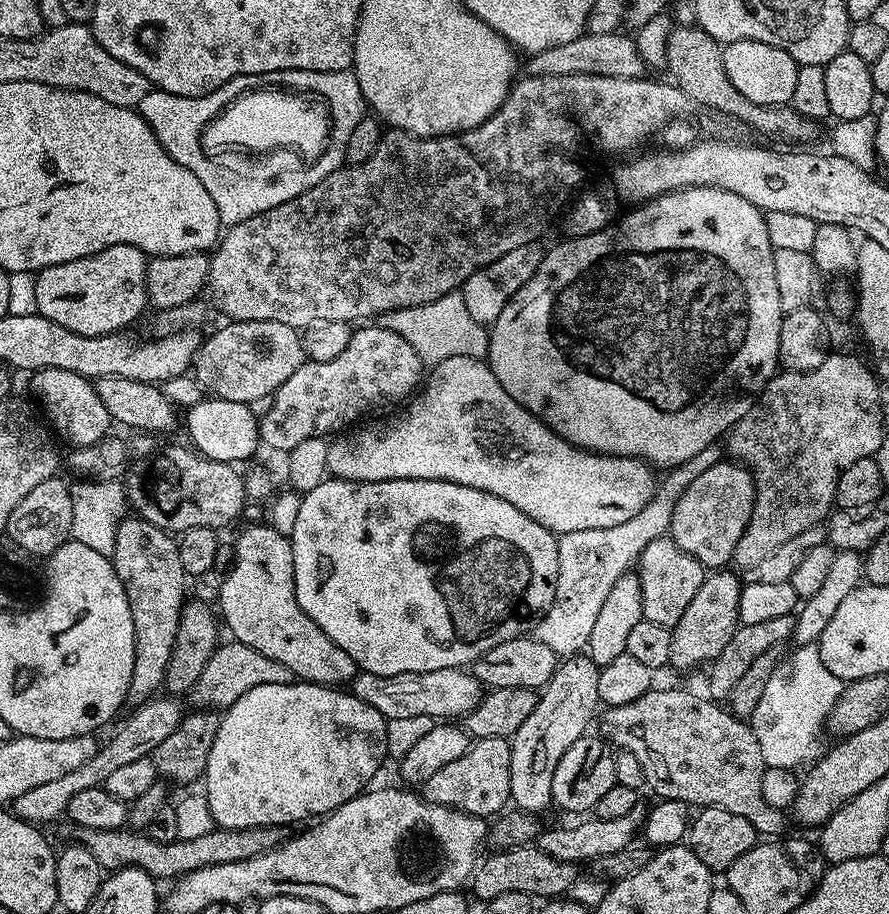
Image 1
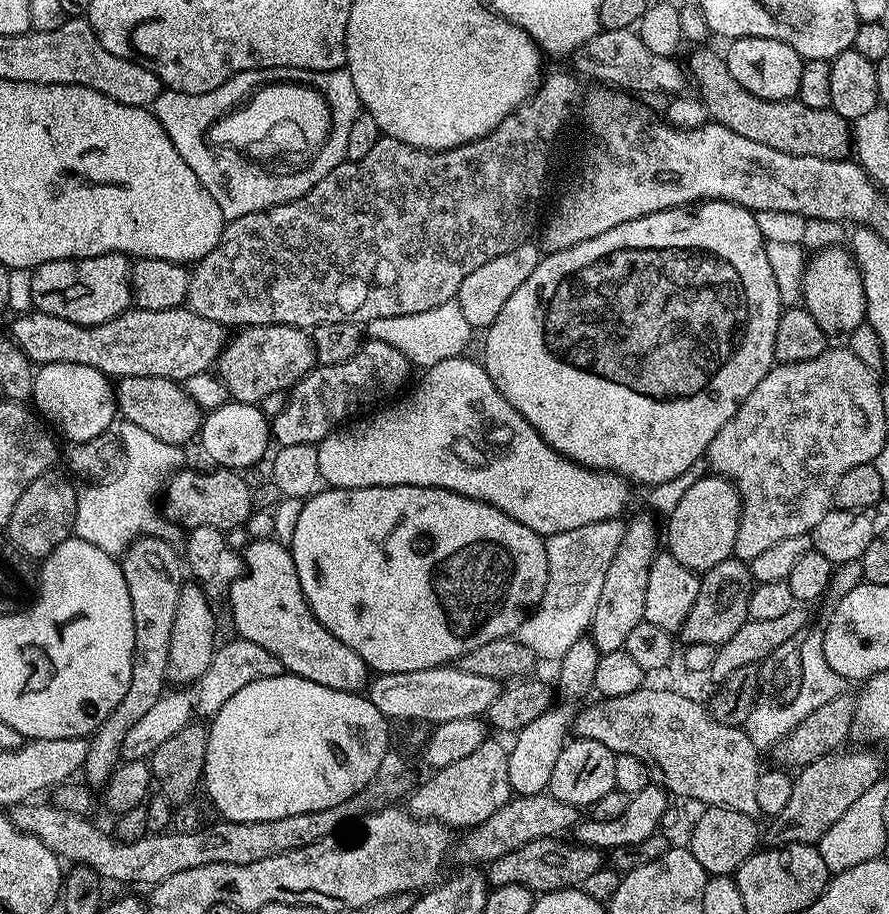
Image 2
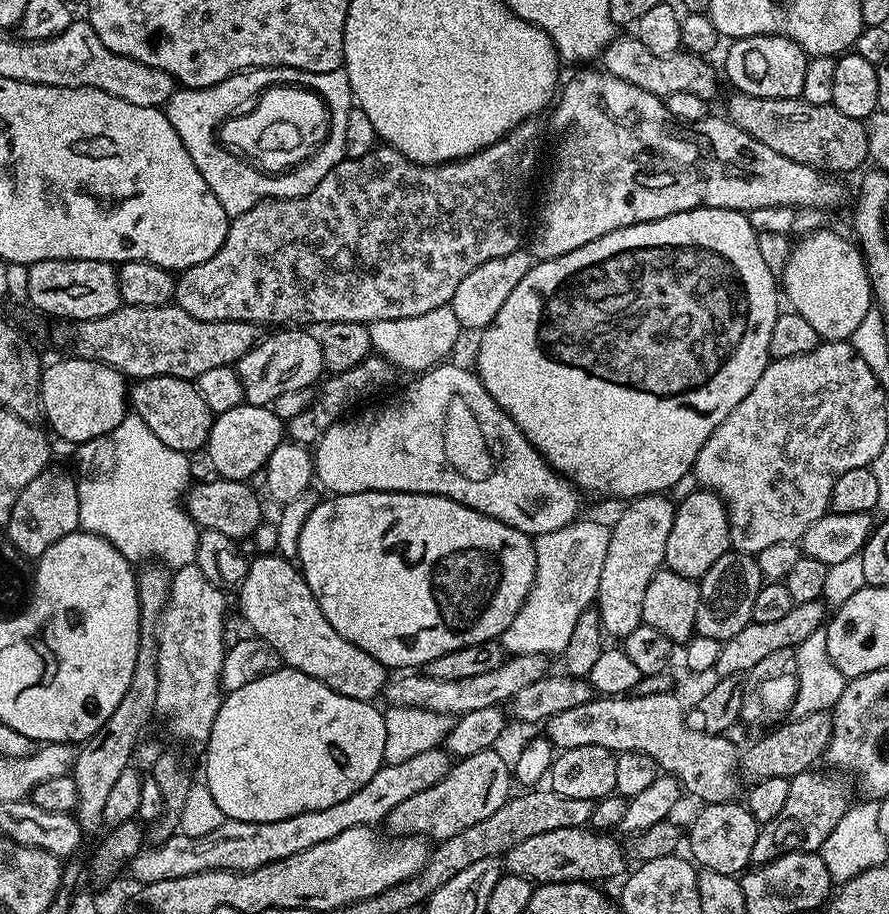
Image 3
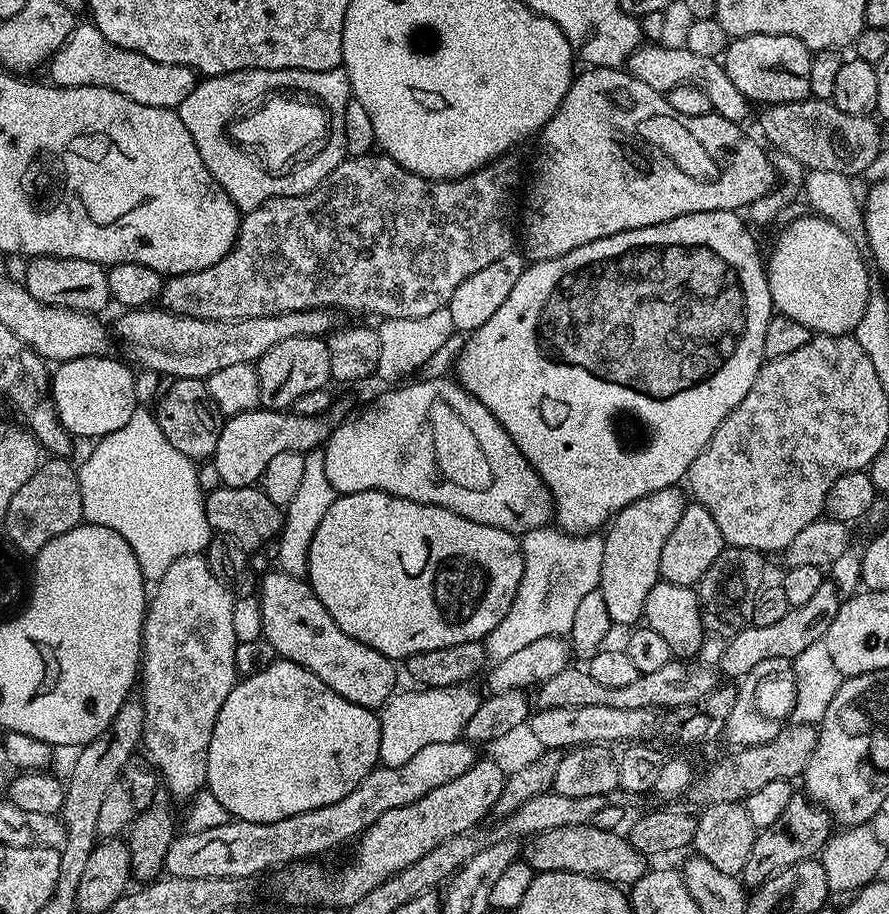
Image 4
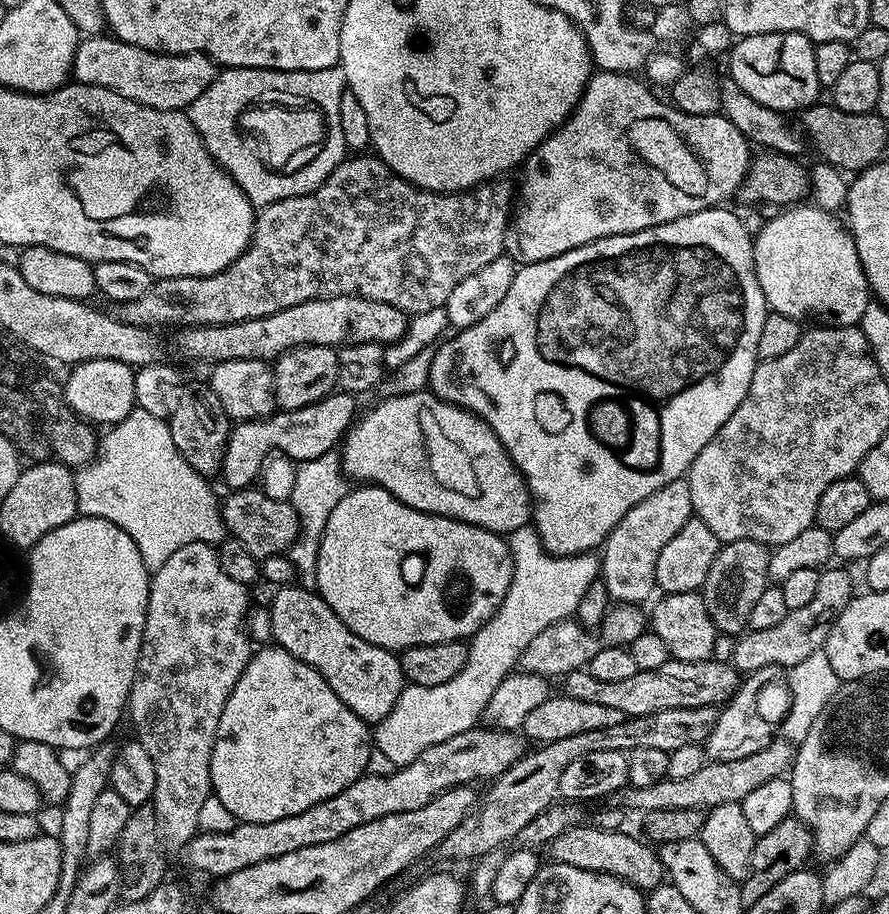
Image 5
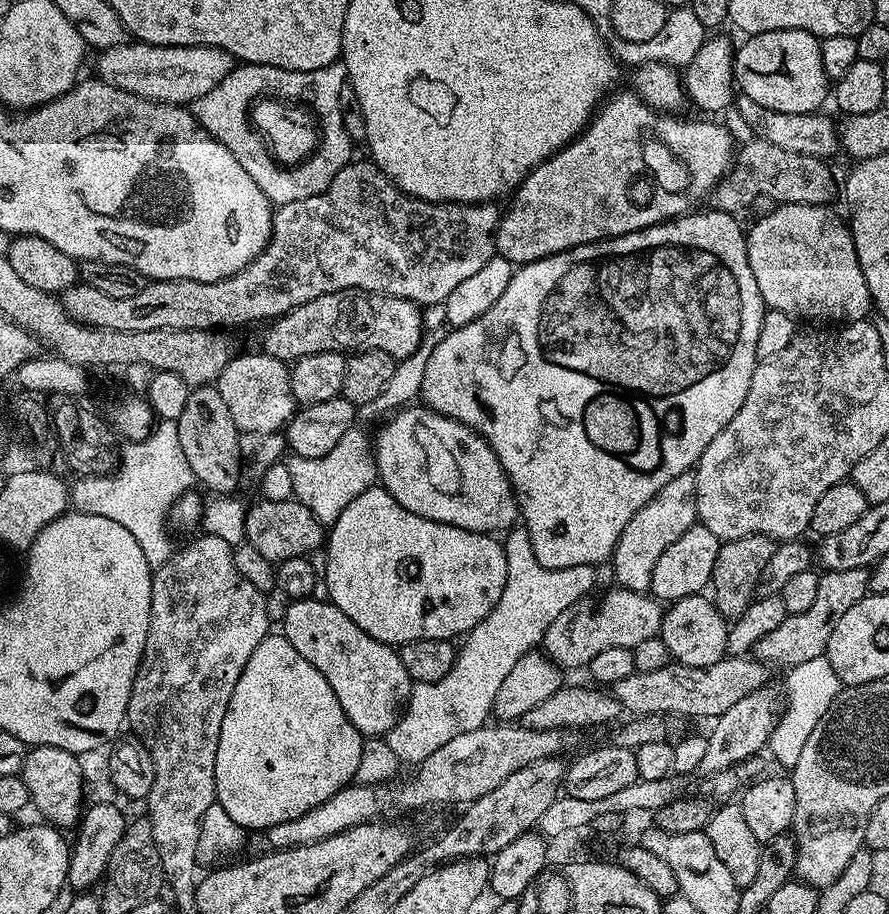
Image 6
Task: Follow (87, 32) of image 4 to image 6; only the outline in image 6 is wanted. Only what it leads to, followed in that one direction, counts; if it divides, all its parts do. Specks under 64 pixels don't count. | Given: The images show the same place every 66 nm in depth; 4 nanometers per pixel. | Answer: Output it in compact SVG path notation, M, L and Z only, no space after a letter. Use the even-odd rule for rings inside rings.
M125 42L114 48L105 48L96 60L95 75L107 84L118 86L143 100L155 100L158 104L179 104L188 106L198 98L210 94L222 78L232 72L234 61L226 50L211 48L210 46L158 46L157 44L142 44L139 42Z

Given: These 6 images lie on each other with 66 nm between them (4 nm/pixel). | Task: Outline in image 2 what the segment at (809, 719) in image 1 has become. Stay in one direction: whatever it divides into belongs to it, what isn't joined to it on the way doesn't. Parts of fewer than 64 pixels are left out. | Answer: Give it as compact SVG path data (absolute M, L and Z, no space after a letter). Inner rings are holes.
M809 631L806 642L802 645L800 658L801 670L798 675L800 685L797 686L792 700L786 701L785 704L779 704L776 700L757 699L756 705L752 707L742 726L745 734L750 738L750 742L754 742L756 748L761 750L775 749L782 737L789 736L794 728L806 718L806 714L814 714L814 710L818 710L818 706L830 702L830 698L839 696L845 691L844 677L834 670L830 670L830 662L826 662L823 631Z

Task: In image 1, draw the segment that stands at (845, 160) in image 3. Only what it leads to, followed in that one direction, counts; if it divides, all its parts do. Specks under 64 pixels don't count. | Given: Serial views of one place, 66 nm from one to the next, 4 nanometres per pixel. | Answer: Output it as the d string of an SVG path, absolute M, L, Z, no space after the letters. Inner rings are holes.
M682 25L671 29L669 42L666 46L666 71L672 76L676 87L688 95L693 105L701 104L720 116L729 116L764 136L777 136L785 140L788 146L808 146L816 136L817 125L810 120L804 120L790 106L769 106L750 102L743 94L738 94L734 82L730 82L730 74L726 74L724 65L724 49L720 41L716 40L706 30L698 26Z

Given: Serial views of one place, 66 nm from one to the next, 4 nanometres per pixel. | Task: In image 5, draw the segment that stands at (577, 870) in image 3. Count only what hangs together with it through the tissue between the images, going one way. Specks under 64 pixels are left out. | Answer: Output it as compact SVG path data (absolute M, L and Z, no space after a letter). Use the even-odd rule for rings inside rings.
M577 826L566 829L564 833L554 838L547 845L546 852L552 855L549 857L555 863L578 866L578 870L610 874L649 893L659 884L665 883L666 873L659 851L651 843L637 836L631 836L628 830L615 832L614 830L594 830L591 826Z

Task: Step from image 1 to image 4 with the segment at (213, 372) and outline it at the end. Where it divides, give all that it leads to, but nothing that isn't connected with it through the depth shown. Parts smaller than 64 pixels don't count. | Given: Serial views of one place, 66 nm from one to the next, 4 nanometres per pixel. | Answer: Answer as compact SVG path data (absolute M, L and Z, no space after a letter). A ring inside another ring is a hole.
M303 336L302 338L286 338L286 342L278 342L271 350L266 350L255 365L258 378L258 394L260 404L269 410L288 410L299 402L303 396L316 392L330 384L330 350L327 339L319 336Z

